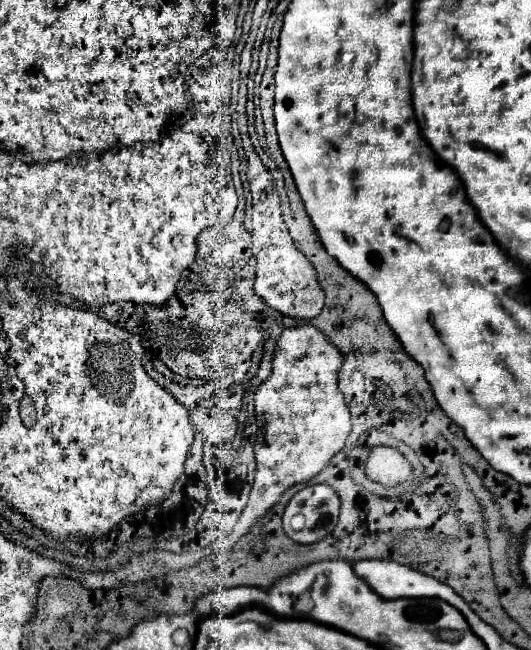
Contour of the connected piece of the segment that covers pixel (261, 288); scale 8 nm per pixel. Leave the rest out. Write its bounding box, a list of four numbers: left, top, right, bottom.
[248,161,324,319]

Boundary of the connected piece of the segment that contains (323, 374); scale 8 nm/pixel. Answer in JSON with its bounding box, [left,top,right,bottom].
[228,325,352,549]

